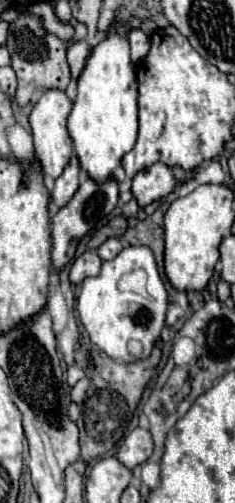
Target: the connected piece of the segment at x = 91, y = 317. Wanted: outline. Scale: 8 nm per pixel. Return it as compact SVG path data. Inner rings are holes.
M128 246L122 252L118 252L116 258L106 260L96 278L86 278L80 284L78 304L76 304L82 326L88 332L90 340L116 362L136 362L150 356L152 346L160 338L160 332L164 328L166 306L168 306L168 294L156 270L154 254L146 246ZM136 270L146 272L148 296L120 290L122 276L132 274ZM126 344L138 344L142 346L142 350L138 350L138 346L134 348Z

